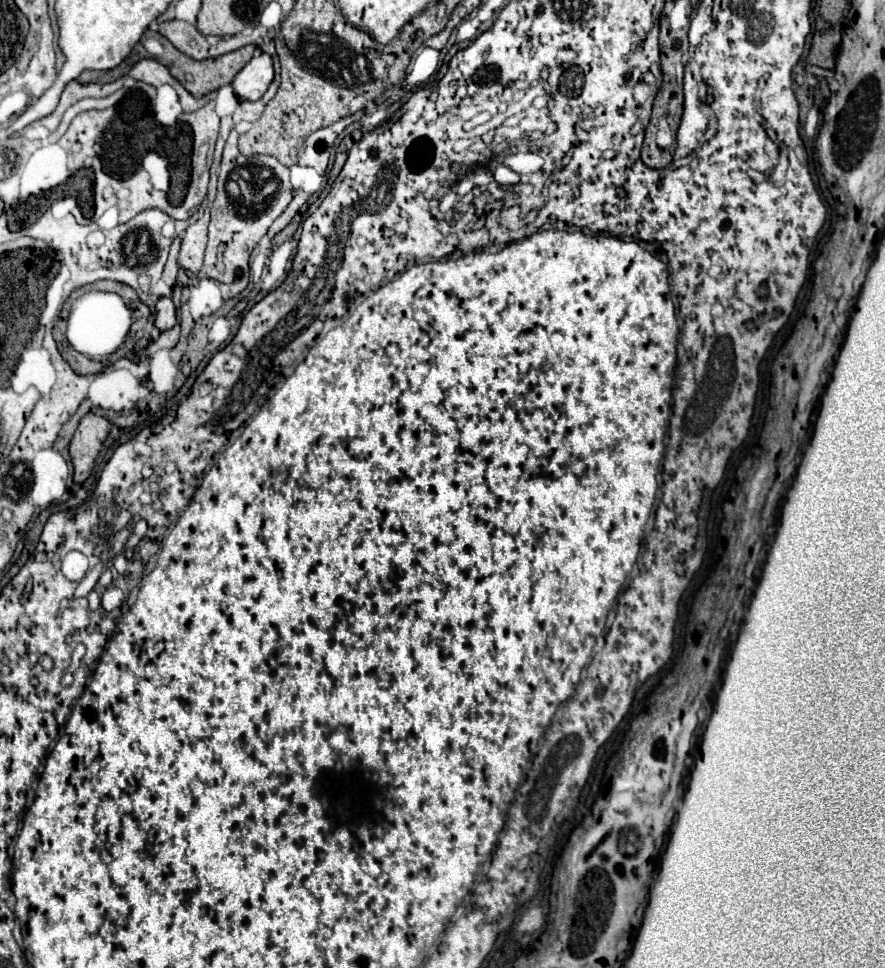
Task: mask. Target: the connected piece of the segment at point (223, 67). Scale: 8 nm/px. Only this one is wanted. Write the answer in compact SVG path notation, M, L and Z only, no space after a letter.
M163 38L163 46L165 46L165 54L163 54L163 64L169 68L169 72L173 74L173 78L177 78L183 88L195 96L195 98L201 98L225 84L231 84L235 74L253 58L253 52L255 52L255 46L243 46L235 52L229 52L229 54L223 54L223 56L217 56L217 58L209 58L209 60L193 60L189 56L185 56L183 52L179 52L169 40Z

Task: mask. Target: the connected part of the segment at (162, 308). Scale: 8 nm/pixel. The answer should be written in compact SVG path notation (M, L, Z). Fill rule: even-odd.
M161 296L157 300L157 314L155 314L155 324L159 330L169 330L175 326L175 304L171 298Z

